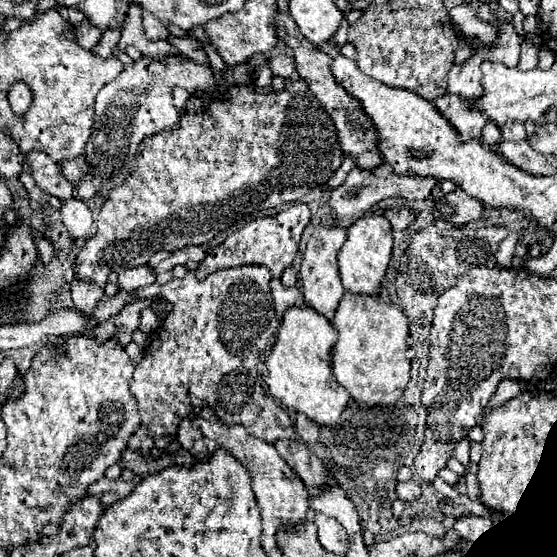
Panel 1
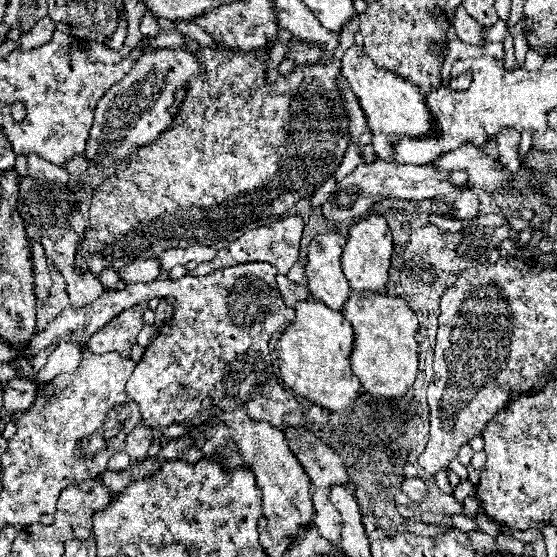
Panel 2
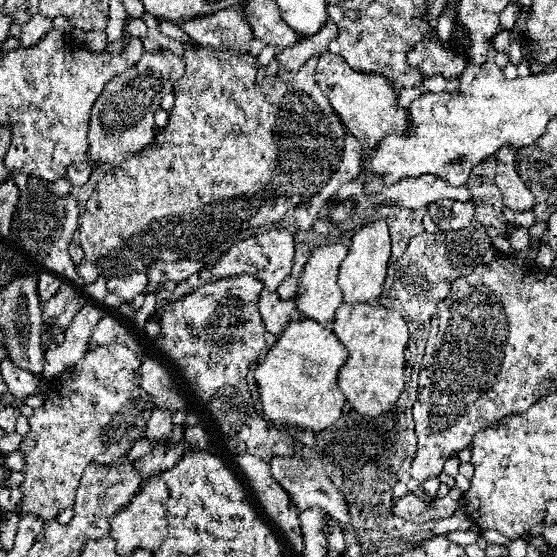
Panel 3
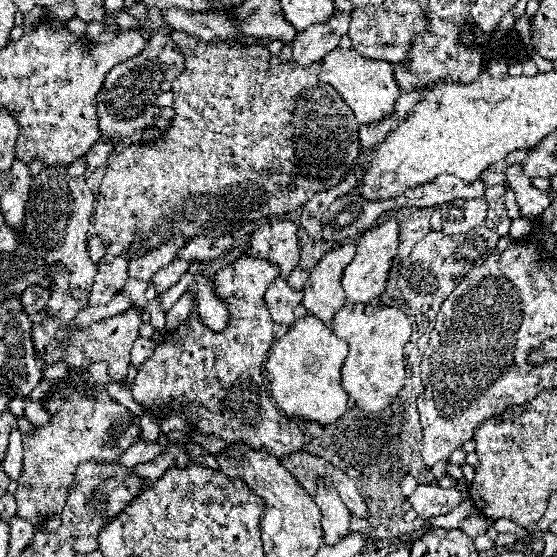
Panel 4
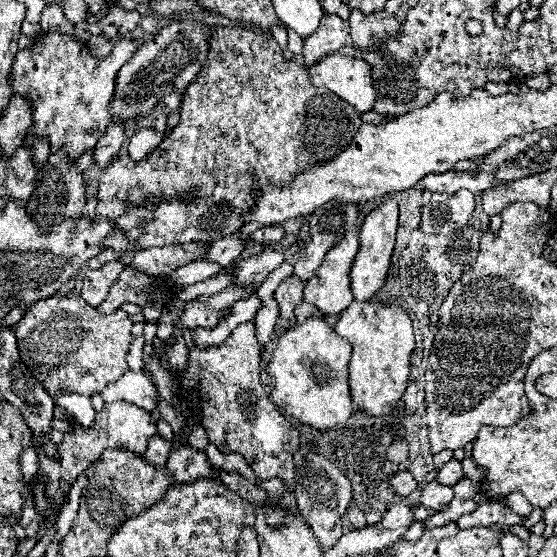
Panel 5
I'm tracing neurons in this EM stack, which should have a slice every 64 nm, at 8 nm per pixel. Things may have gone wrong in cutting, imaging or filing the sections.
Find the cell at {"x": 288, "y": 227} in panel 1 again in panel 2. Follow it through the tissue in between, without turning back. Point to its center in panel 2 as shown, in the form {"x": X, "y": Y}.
{"x": 279, "y": 245}

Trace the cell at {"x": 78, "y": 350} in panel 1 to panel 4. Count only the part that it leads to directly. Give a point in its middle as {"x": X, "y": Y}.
{"x": 98, "y": 430}

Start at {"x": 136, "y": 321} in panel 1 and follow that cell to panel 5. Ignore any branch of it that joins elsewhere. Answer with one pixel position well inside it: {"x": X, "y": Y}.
{"x": 68, "y": 345}

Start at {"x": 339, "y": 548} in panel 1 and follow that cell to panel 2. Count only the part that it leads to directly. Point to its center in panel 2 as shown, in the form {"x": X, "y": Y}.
{"x": 328, "y": 520}

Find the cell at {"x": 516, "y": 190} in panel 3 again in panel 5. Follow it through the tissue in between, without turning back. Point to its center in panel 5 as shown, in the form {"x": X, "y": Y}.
{"x": 515, "y": 303}

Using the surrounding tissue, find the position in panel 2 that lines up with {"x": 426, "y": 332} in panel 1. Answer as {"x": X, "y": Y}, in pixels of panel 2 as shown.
{"x": 433, "y": 328}

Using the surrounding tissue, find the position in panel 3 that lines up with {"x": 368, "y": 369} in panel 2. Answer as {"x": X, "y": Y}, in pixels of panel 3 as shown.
{"x": 352, "y": 384}

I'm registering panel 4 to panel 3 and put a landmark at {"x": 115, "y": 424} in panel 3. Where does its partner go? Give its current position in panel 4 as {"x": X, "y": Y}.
{"x": 102, "y": 434}

